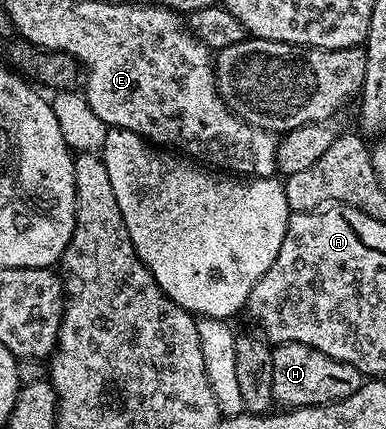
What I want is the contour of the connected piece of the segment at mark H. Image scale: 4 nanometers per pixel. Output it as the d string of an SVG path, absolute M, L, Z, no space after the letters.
M283 342L273 346L271 388L278 407L322 406L351 396L360 388L363 375L351 364L335 360L302 342Z

